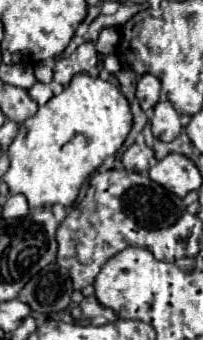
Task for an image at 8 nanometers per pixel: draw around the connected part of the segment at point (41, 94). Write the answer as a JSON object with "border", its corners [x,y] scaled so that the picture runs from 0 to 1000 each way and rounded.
{"border":[[[177,241],[148,265],[138,265],[138,276],[148,276],[148,288],[177,300],[177,306],[227,306],[246,288],[256,288],[256,265],[246,265],[246,253],[236,247],[207,247],[207,241]]]}

